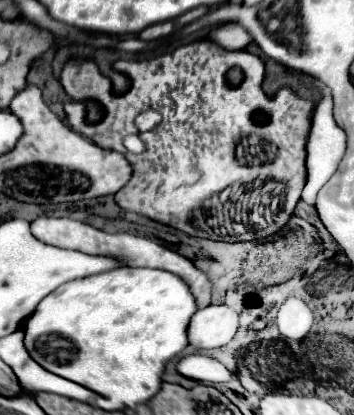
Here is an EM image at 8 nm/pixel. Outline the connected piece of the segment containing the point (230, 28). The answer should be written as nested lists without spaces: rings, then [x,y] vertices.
[[[227,21],[225,25],[213,31],[210,34],[210,40],[220,44],[222,48],[226,48],[230,52],[242,52],[242,50],[246,50],[254,42],[252,36],[240,24],[234,21]]]

